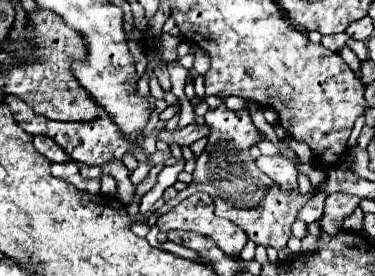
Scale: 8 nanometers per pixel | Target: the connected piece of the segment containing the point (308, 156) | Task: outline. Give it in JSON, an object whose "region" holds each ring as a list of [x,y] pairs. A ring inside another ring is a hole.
{"region":[[[284,138],[284,144],[288,144],[288,148],[292,148],[296,152],[296,156],[300,158],[300,162],[314,162],[314,156],[312,156],[312,150],[306,146],[306,144],[298,144],[298,140],[292,140],[292,138]]]}

